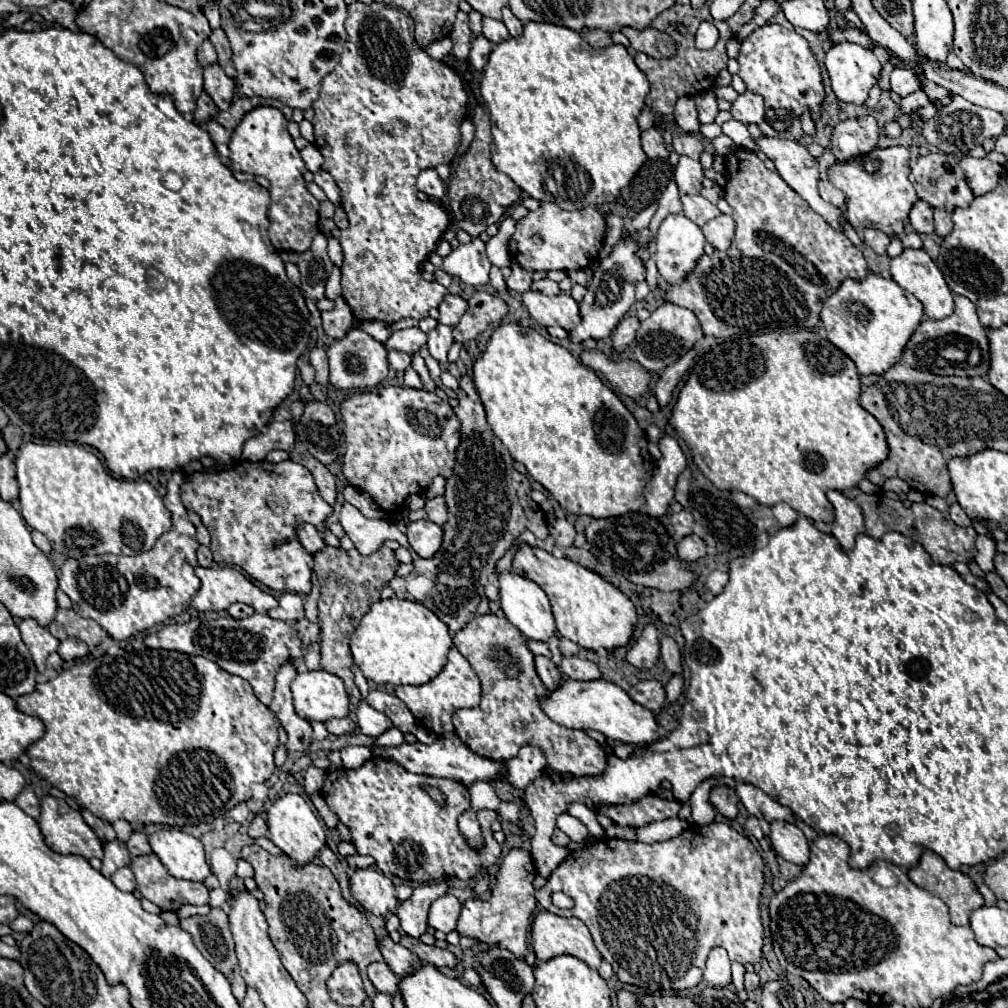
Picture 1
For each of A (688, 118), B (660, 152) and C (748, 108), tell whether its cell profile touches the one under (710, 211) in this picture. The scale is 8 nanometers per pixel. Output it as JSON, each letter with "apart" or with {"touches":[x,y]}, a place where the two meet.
{"A":"apart","B":"apart","C":"apart"}

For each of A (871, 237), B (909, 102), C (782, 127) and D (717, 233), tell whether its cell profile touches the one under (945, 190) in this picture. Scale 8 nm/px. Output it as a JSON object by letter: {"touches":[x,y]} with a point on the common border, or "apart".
{"A":"apart","B":"apart","C":"apart","D":"apart"}

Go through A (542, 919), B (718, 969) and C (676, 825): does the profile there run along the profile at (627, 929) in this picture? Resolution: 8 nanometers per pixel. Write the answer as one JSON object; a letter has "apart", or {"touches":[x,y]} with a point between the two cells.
{"A":{"touches":[585,926]},"B":{"touches":[709,953]},"C":{"touches":[662,840]}}

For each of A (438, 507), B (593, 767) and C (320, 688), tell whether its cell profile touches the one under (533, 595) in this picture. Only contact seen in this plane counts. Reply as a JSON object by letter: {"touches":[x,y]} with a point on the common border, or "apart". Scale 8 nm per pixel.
{"A":"apart","B":{"touches":[515,627]},"C":"apart"}

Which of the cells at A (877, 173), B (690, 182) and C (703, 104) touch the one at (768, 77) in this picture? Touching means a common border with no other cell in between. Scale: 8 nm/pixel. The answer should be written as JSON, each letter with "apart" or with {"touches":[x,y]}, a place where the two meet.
{"A":"apart","B":"apart","C":"apart"}

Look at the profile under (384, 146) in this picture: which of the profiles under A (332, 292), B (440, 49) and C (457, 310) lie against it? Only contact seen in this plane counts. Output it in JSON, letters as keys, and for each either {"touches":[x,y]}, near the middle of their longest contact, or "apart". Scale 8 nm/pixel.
{"A":{"touches":[340,282]},"B":{"touches":[431,56]},"C":{"touches":[442,300]}}

